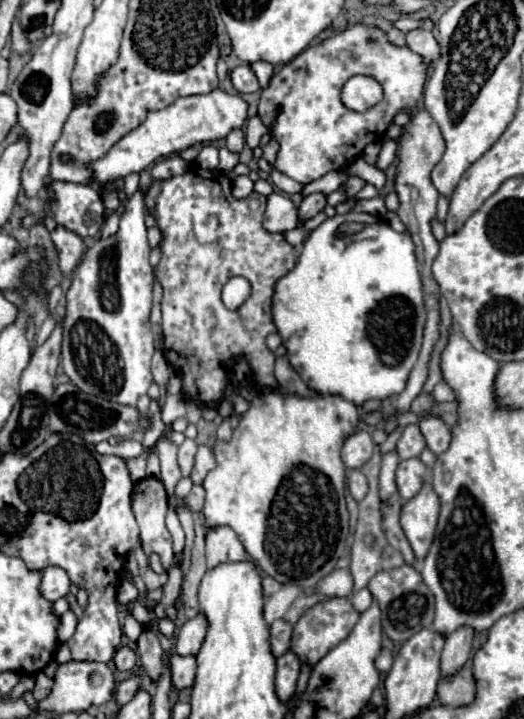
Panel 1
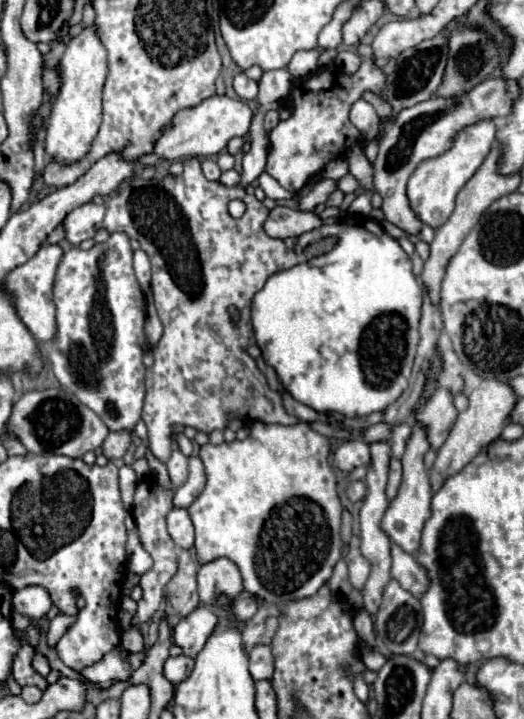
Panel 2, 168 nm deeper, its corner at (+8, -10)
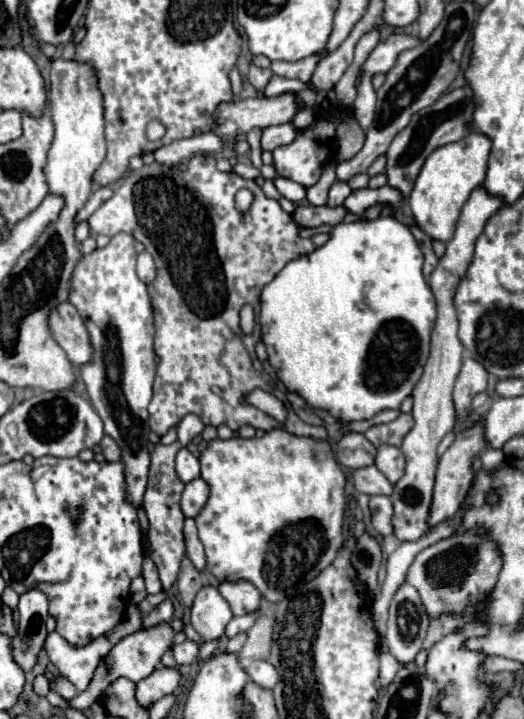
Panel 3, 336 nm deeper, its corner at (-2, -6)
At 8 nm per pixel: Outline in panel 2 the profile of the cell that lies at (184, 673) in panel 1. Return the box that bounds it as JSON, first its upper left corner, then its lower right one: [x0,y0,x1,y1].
[164,656,194,684]

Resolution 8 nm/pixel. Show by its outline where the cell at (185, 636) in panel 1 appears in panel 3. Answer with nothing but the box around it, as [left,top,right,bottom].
[190,586,234,642]

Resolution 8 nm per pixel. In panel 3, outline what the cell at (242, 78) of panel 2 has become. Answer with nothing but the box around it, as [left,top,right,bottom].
[248,66,272,90]

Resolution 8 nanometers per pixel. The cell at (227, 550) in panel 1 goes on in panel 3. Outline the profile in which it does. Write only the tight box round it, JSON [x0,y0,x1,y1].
[218,580,260,616]

